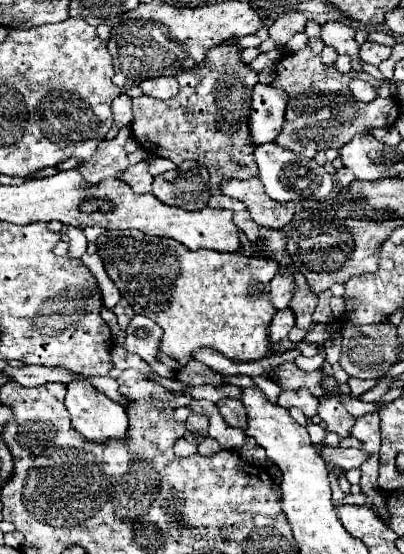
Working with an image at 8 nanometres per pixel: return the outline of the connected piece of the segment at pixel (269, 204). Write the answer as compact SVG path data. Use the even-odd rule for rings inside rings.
M222 178L220 192L224 196L230 196L234 200L244 202L244 206L250 212L250 218L258 226L266 226L266 228L286 226L298 210L308 208L312 204L310 200L304 200L304 202L276 202L276 200L268 198L268 194L264 192L258 178L248 178L248 180Z

